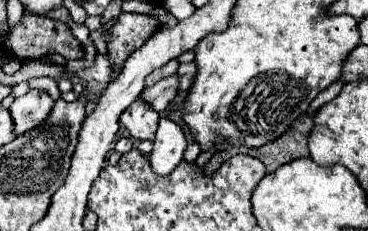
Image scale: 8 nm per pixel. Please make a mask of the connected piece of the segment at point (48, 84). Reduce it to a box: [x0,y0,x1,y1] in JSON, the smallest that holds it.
[27,77,61,101]

